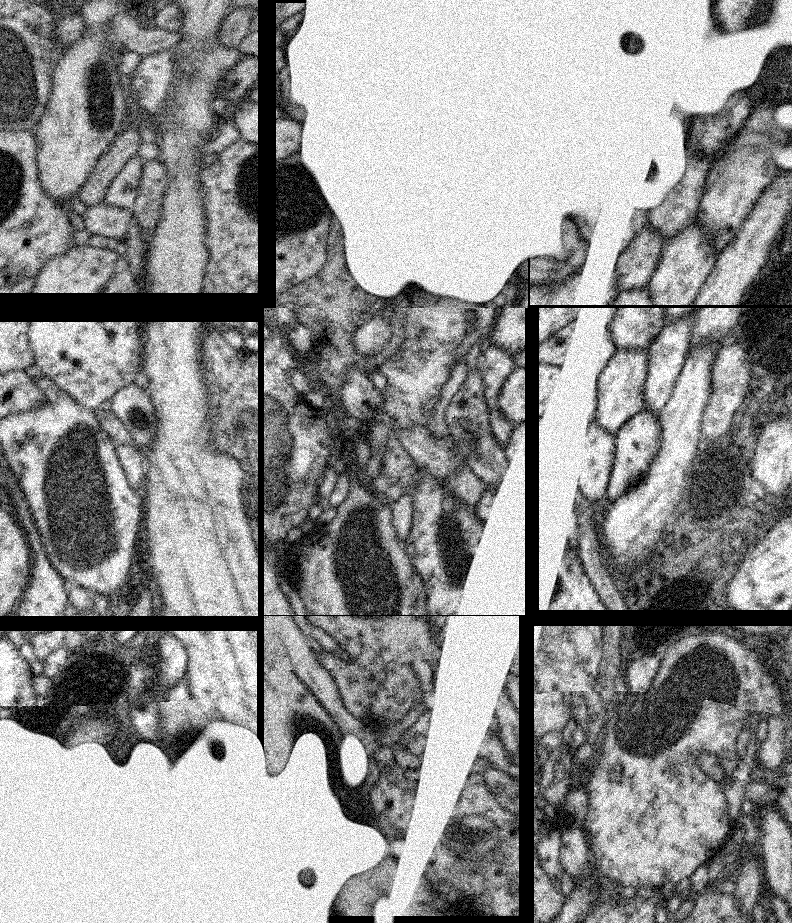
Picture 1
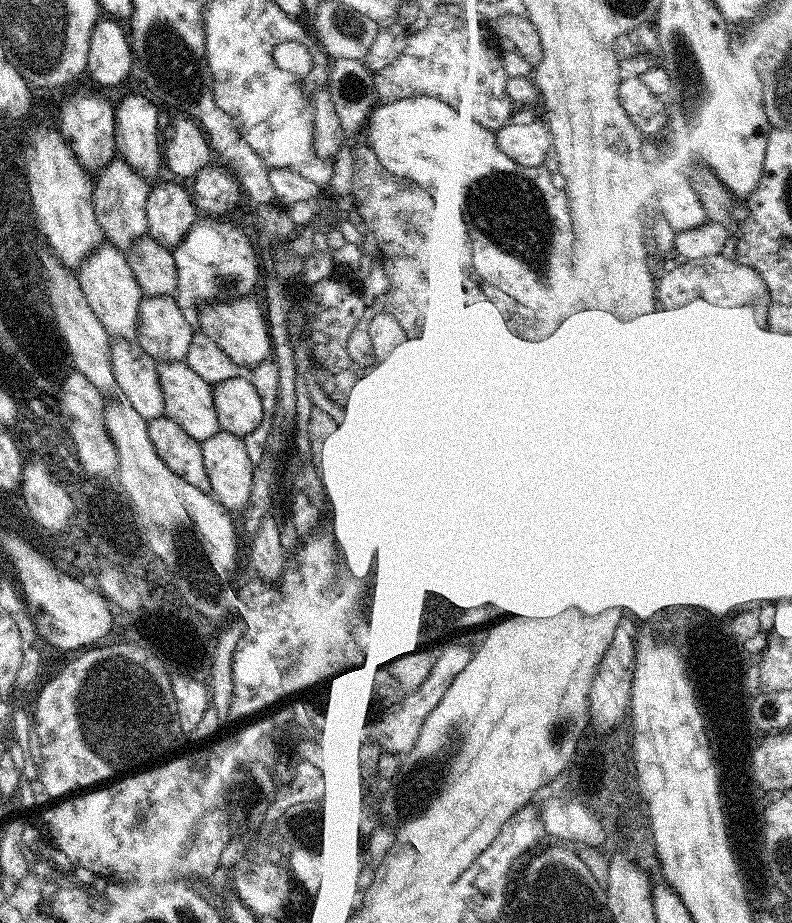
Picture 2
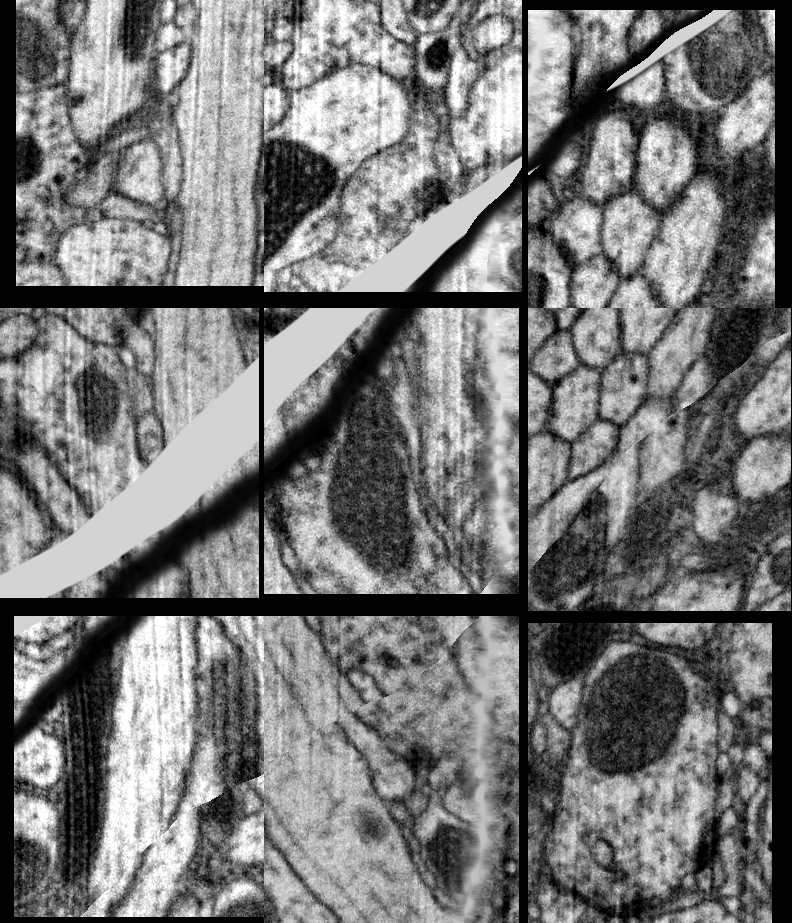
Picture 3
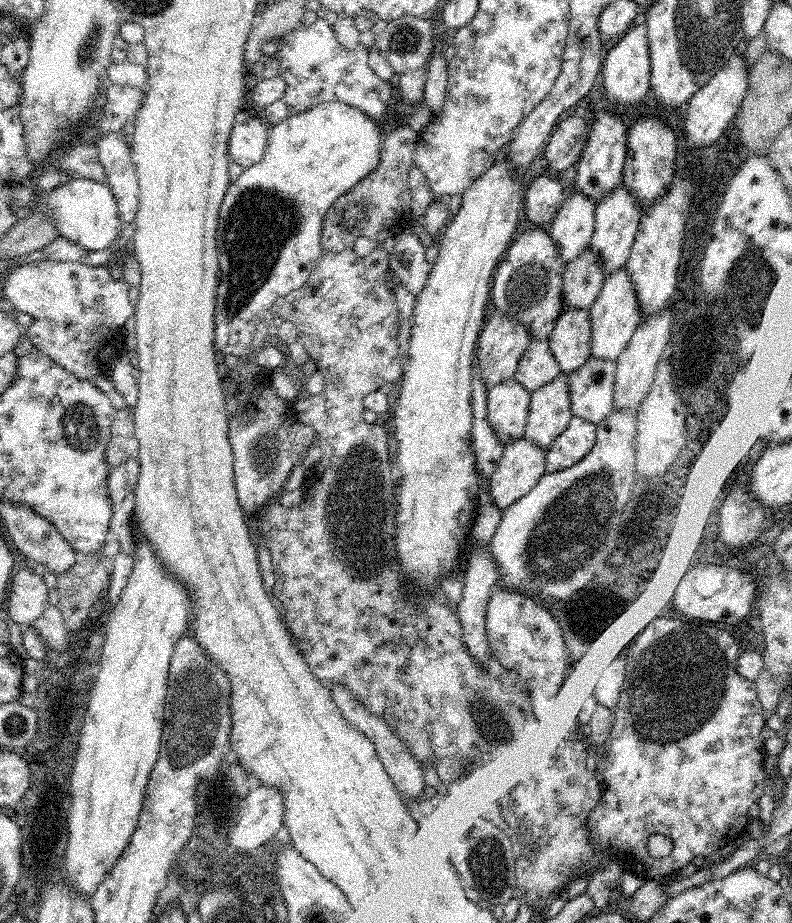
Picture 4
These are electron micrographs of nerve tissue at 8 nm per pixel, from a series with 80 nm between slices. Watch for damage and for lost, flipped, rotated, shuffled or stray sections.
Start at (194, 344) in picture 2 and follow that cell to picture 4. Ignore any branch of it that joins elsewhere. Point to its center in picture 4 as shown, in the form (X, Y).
(537, 367)

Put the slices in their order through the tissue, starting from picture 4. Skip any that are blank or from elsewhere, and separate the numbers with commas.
4, 3, 2, 1

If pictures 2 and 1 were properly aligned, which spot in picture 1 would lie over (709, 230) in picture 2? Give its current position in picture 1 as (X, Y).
(88, 217)

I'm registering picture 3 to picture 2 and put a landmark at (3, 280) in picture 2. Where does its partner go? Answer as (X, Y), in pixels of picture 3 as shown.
(765, 279)

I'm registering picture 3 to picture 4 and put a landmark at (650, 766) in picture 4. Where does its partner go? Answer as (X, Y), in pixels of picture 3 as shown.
(614, 796)

